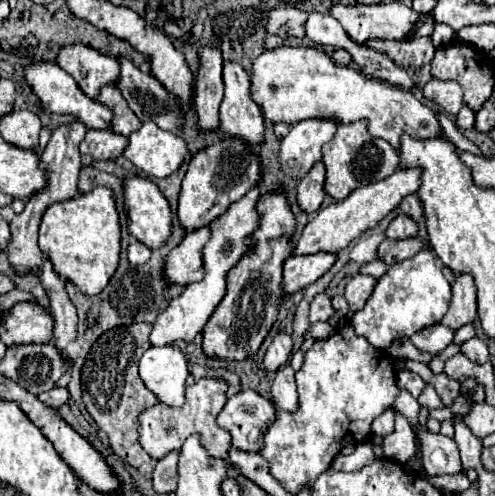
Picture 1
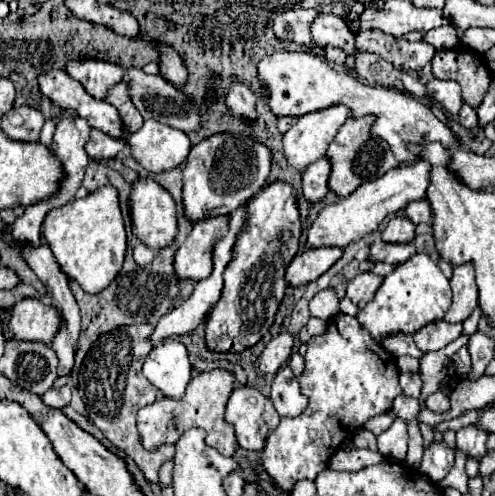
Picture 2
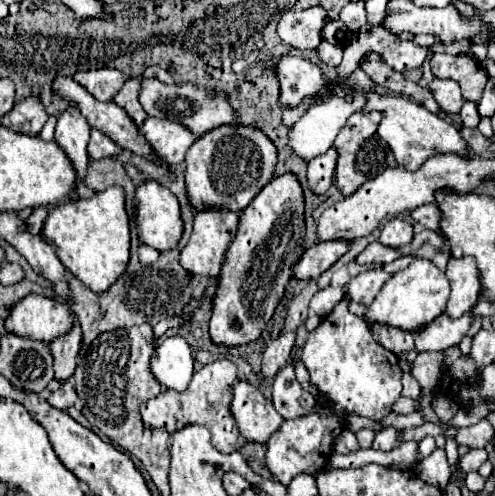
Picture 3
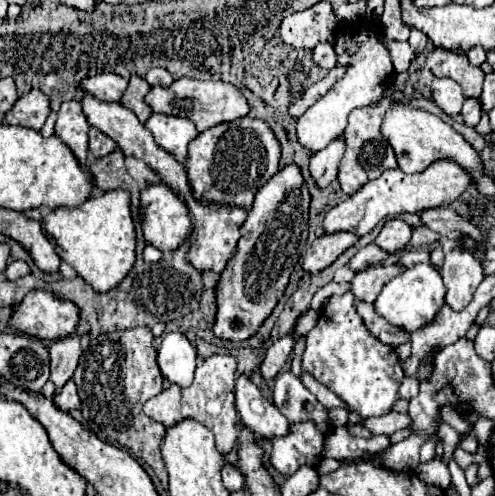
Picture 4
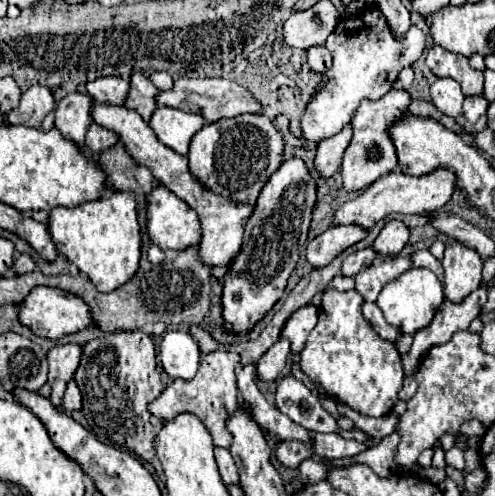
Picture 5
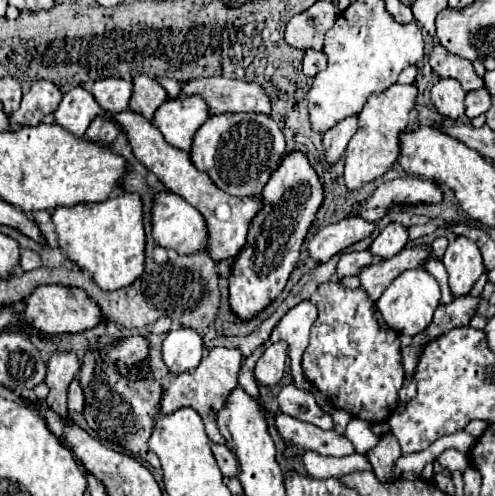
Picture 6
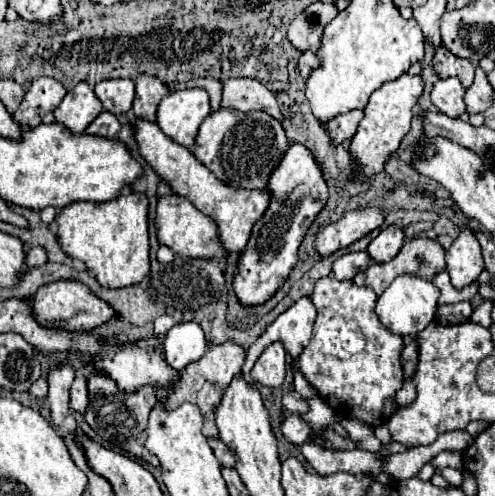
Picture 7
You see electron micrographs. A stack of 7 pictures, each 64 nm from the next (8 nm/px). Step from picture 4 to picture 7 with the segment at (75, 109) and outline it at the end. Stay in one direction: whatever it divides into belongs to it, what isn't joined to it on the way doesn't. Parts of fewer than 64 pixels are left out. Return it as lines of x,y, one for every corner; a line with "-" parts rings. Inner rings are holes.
80,82
64,96
60,106
54,110
54,116
56,122
64,124
70,132
82,134
100,112
100,100
94,96
92,88
86,82

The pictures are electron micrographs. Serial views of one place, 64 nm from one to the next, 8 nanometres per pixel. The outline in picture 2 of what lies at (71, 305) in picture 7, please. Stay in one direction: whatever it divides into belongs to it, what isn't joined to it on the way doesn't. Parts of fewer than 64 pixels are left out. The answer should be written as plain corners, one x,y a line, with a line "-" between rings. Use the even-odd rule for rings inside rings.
34,298
20,300
2,324
6,340
32,340
50,344
60,328
60,314
56,308

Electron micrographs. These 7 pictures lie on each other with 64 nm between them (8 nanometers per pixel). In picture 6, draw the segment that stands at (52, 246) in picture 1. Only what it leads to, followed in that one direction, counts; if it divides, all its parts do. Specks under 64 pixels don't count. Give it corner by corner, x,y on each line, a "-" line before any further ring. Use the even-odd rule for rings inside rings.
124,192
110,196
104,202
76,204
70,208
58,206
52,212
60,250
82,270
92,274
92,280
102,290
120,290
132,284
144,272
144,224
142,200
138,194

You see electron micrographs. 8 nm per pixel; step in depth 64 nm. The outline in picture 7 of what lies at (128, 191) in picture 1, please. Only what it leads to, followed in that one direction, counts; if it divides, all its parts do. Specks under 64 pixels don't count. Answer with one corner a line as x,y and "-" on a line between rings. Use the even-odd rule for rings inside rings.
166,194
158,198
158,208
156,208
156,236
160,244
168,246
172,252
178,256
192,256
192,258
216,258
224,256
222,246
216,238
216,224
196,210
186,198
176,194

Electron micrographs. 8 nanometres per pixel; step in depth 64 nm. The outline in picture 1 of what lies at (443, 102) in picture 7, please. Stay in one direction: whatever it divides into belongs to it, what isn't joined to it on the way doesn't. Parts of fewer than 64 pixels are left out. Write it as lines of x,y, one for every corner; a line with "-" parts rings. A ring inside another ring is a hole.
432,78
424,88
422,88
424,98
436,102
442,110
446,110
448,114
456,116
458,110
464,106
462,102
462,88
458,82
442,82

